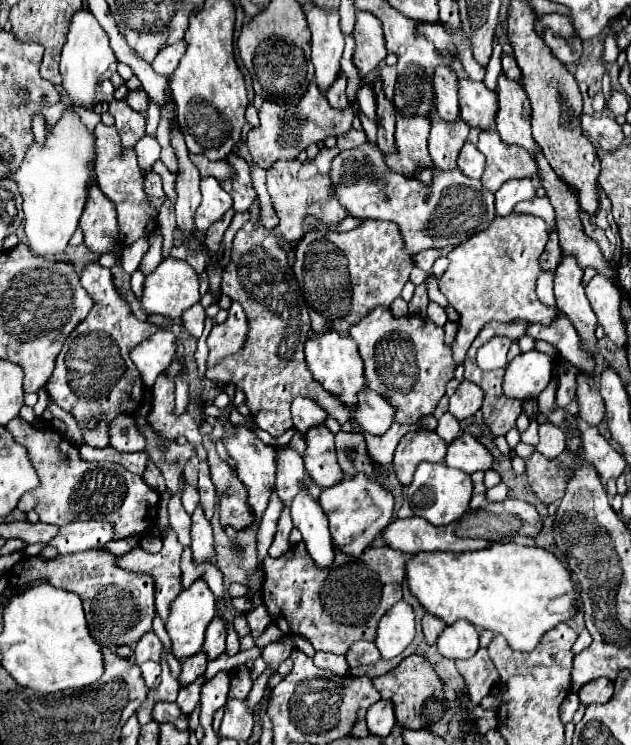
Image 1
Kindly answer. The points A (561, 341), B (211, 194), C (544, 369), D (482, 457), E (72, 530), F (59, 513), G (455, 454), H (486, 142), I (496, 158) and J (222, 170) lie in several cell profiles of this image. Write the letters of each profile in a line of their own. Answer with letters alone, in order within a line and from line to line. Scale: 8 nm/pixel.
A
B
C
D G
E
F
H I
J

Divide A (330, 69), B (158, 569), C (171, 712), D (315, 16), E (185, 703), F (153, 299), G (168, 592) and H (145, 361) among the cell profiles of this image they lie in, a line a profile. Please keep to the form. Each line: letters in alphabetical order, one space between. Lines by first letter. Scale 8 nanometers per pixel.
A D
B G
C
E
F
H

